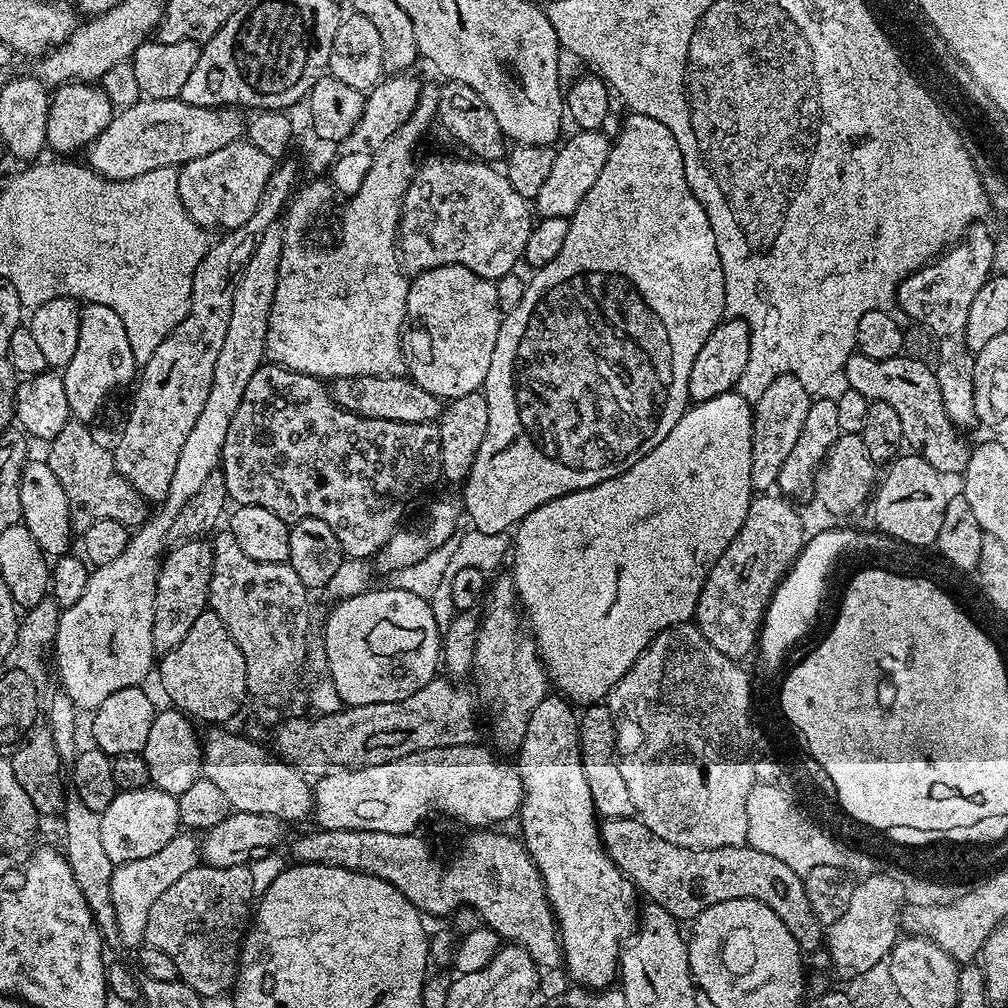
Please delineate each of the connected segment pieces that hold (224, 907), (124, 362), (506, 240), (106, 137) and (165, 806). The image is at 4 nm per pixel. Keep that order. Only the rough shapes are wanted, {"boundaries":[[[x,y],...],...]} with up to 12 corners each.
{"boundaries":[[[248,864],[197,866],[150,906],[144,944],[199,996],[235,985]],[[81,307],[78,346],[62,369],[73,417],[92,422],[137,379],[122,318]],[[432,156],[400,208],[409,273],[501,280],[529,201],[499,167]],[[137,99],[86,149],[129,180],[241,139],[236,106]],[[117,791],[100,813],[112,865],[150,858],[181,831],[178,799]]]}

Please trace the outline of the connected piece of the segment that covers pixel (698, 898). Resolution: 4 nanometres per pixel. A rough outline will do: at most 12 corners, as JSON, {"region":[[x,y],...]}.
{"region":[[604,820],[620,873],[677,922],[757,900],[821,951],[803,875],[762,850],[674,846]]}

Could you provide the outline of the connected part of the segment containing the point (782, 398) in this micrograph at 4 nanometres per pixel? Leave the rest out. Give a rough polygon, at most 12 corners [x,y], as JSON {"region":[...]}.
{"region":[[774,378],[752,410],[753,489],[775,485],[813,397]]}

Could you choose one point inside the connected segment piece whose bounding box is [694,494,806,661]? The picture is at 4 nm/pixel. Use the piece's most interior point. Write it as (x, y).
(734, 601)

